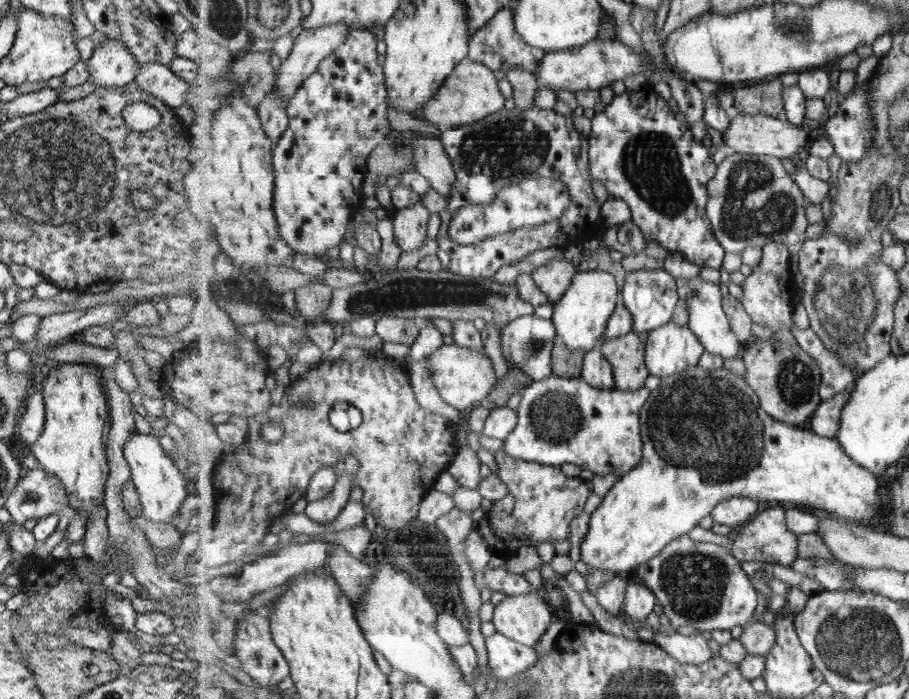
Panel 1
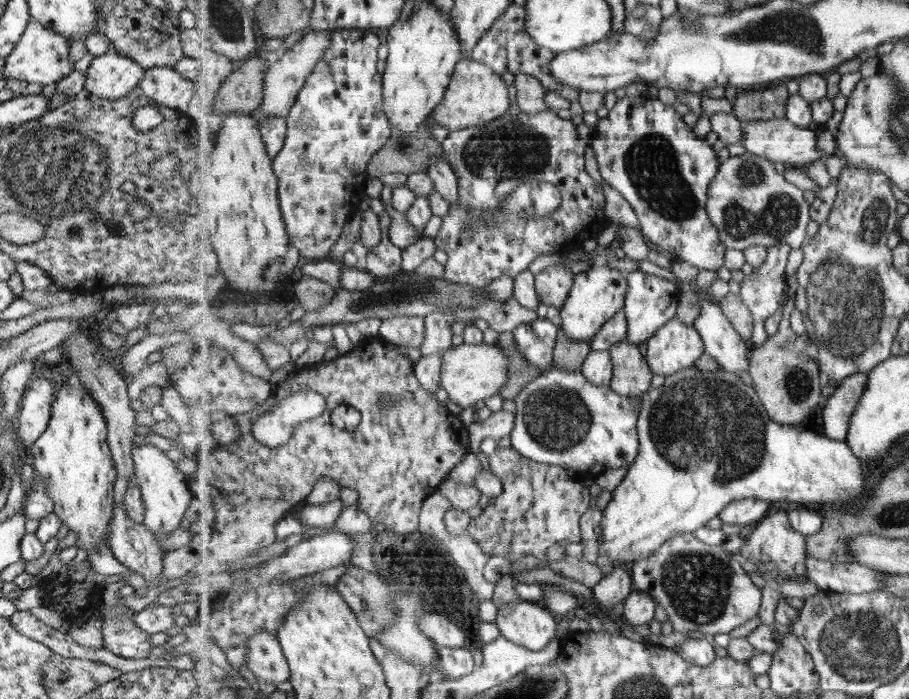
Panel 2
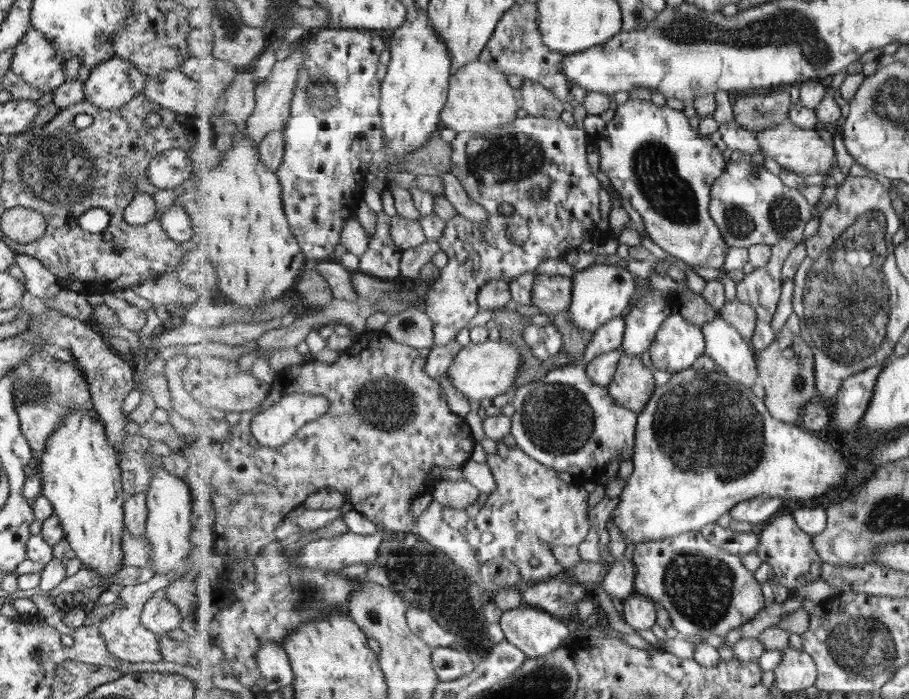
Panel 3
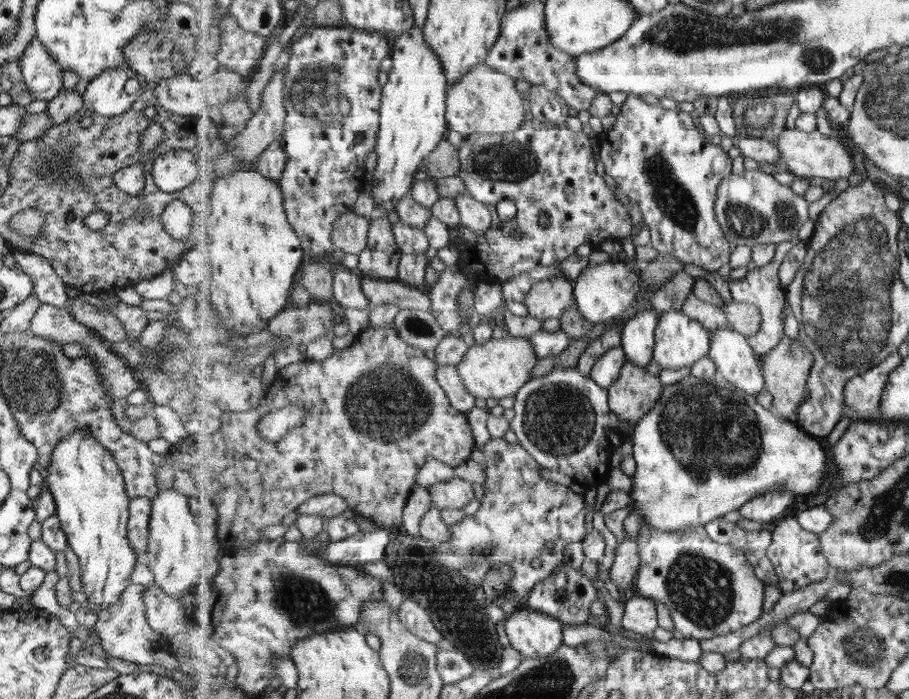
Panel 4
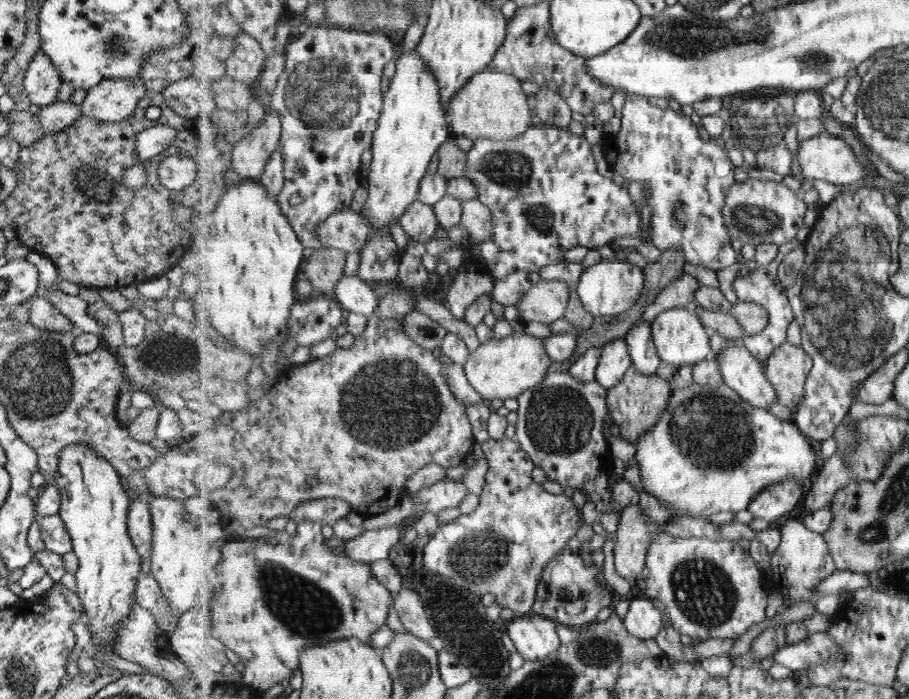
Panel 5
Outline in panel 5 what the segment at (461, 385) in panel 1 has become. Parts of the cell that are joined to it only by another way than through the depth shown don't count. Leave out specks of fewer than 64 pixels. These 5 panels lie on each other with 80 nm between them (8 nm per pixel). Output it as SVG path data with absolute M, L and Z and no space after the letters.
M513 334L505 338L493 338L479 346L475 352L470 353L467 362L463 365L468 382L472 388L480 394L483 399L507 400L507 398L518 398L527 389L539 384L550 371L551 366L556 365L552 358L547 354L546 342L541 338L533 338L525 334Z

